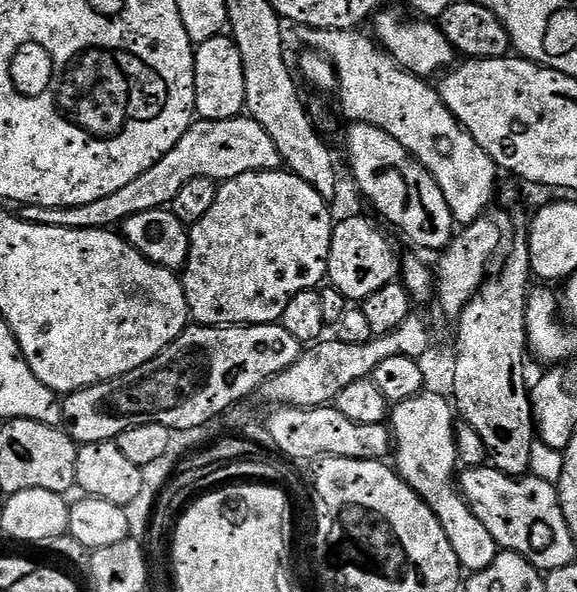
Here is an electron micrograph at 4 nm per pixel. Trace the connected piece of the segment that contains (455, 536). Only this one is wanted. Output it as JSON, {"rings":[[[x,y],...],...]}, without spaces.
{"rings":[[[430,389],[423,390],[421,395],[414,395],[403,403],[393,404],[388,415],[388,426],[392,432],[392,459],[398,476],[430,506],[463,572],[473,573],[488,569],[488,565],[496,561],[500,548],[492,533],[480,525],[458,489],[456,472],[460,464],[454,440],[455,422],[456,411],[451,400]]]}

